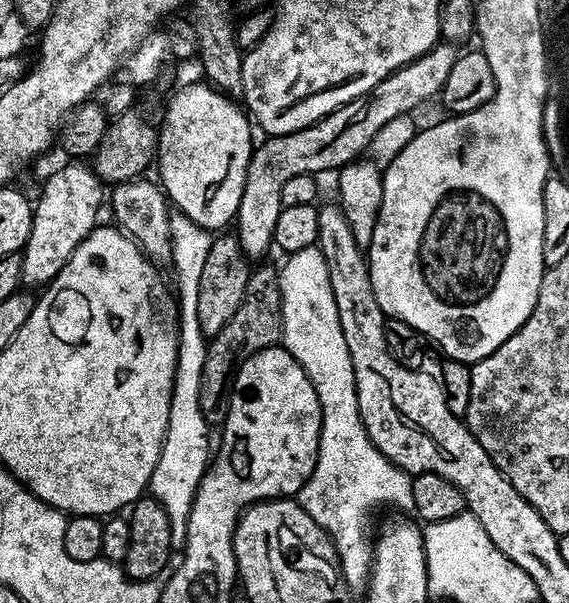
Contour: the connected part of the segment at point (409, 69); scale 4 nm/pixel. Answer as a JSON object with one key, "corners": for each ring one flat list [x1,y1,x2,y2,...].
{"corners":[[439,41,427,54,415,62,401,66,380,84,376,84,361,98,333,110,328,116,291,134,276,134,263,139,250,155,248,172,245,174,244,192,236,215,236,237,247,259,262,260,266,249,274,246,276,216,282,211,282,193,292,176,301,174,321,175,321,170,337,171,369,151,372,140,384,124,396,120,396,116,413,115,417,106,439,97,448,80,448,72,456,64,459,47]]}

